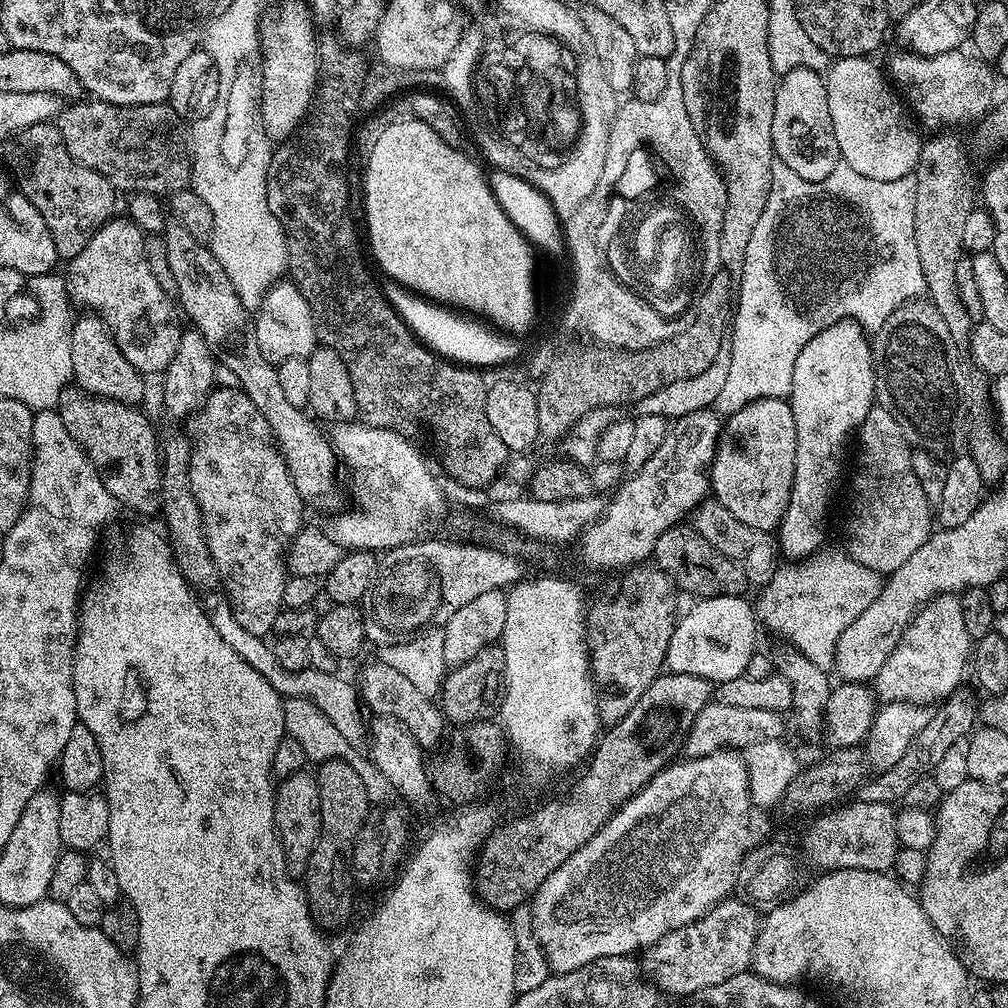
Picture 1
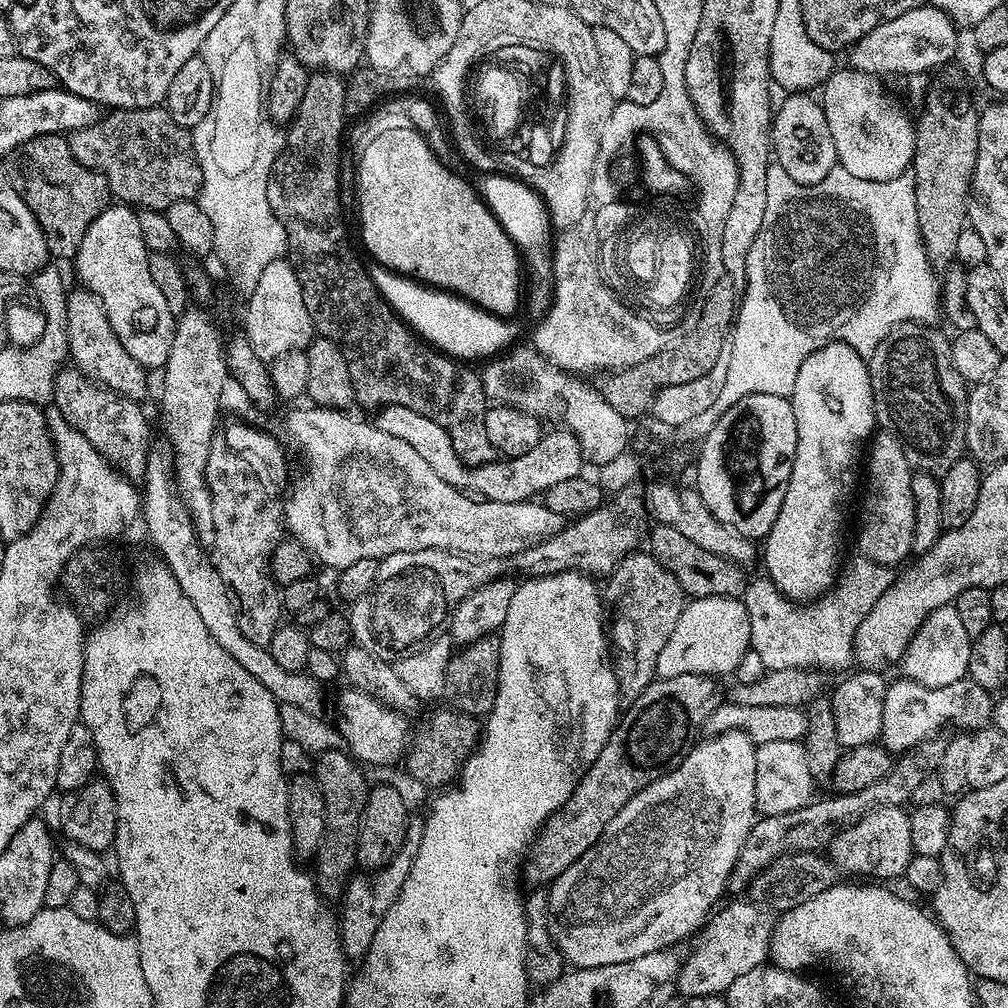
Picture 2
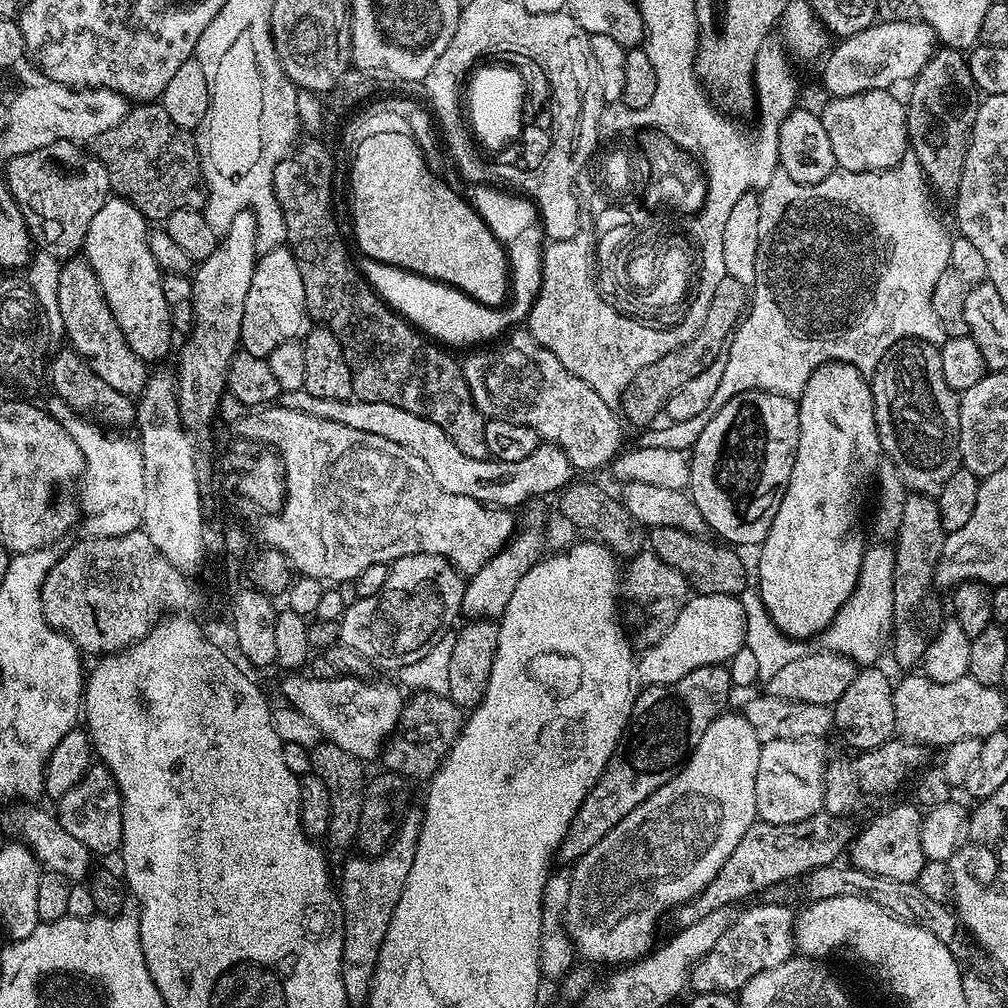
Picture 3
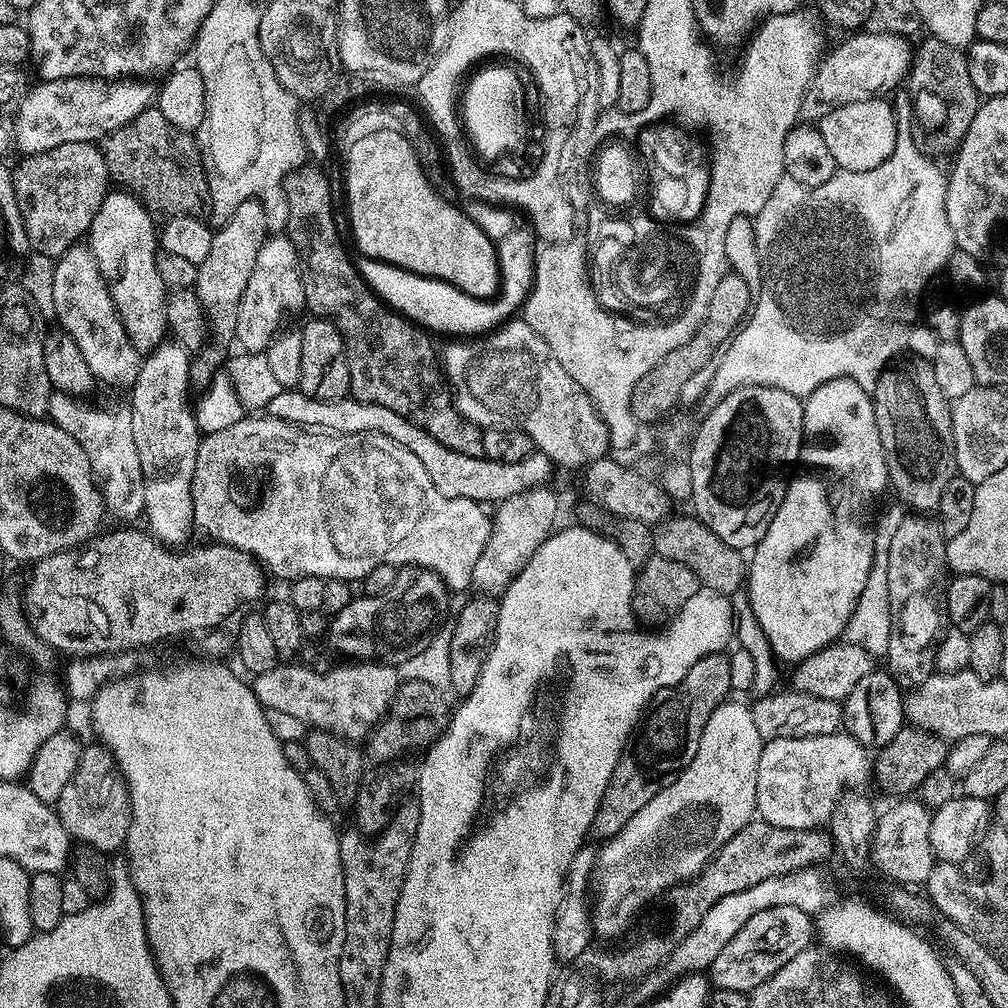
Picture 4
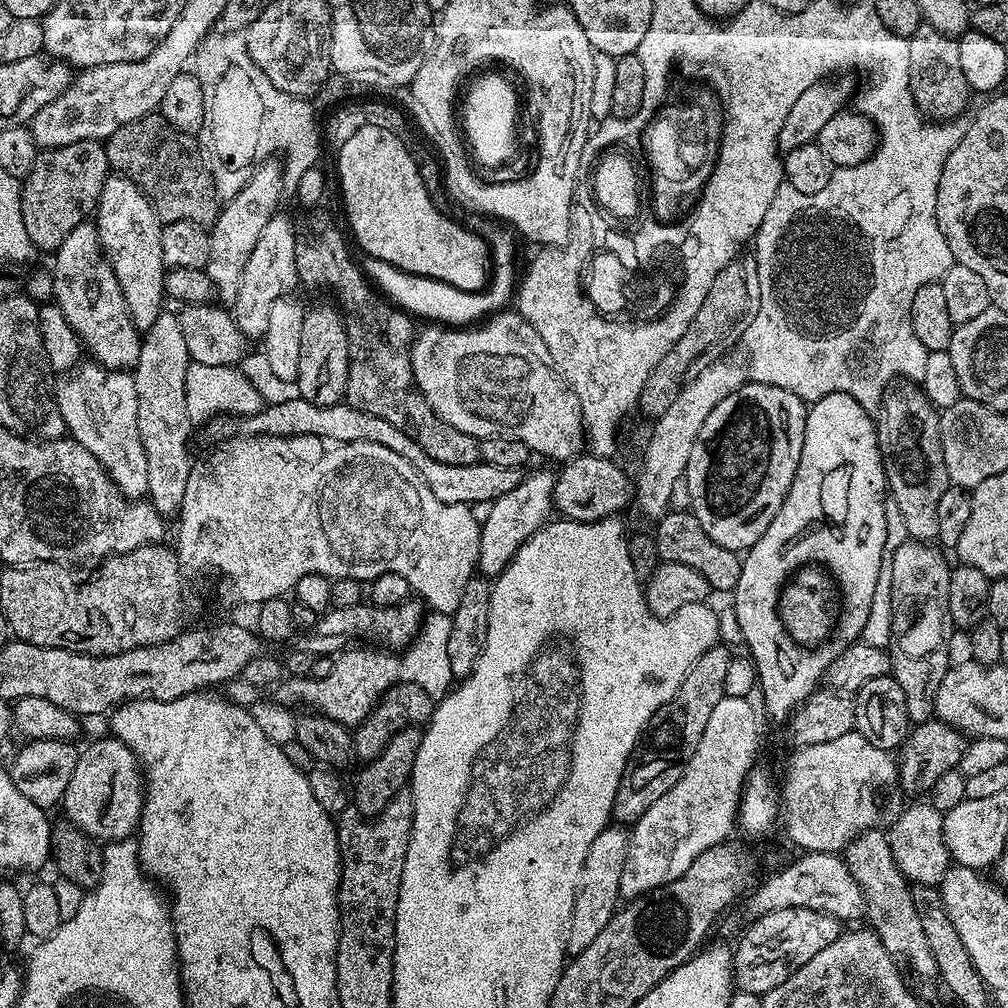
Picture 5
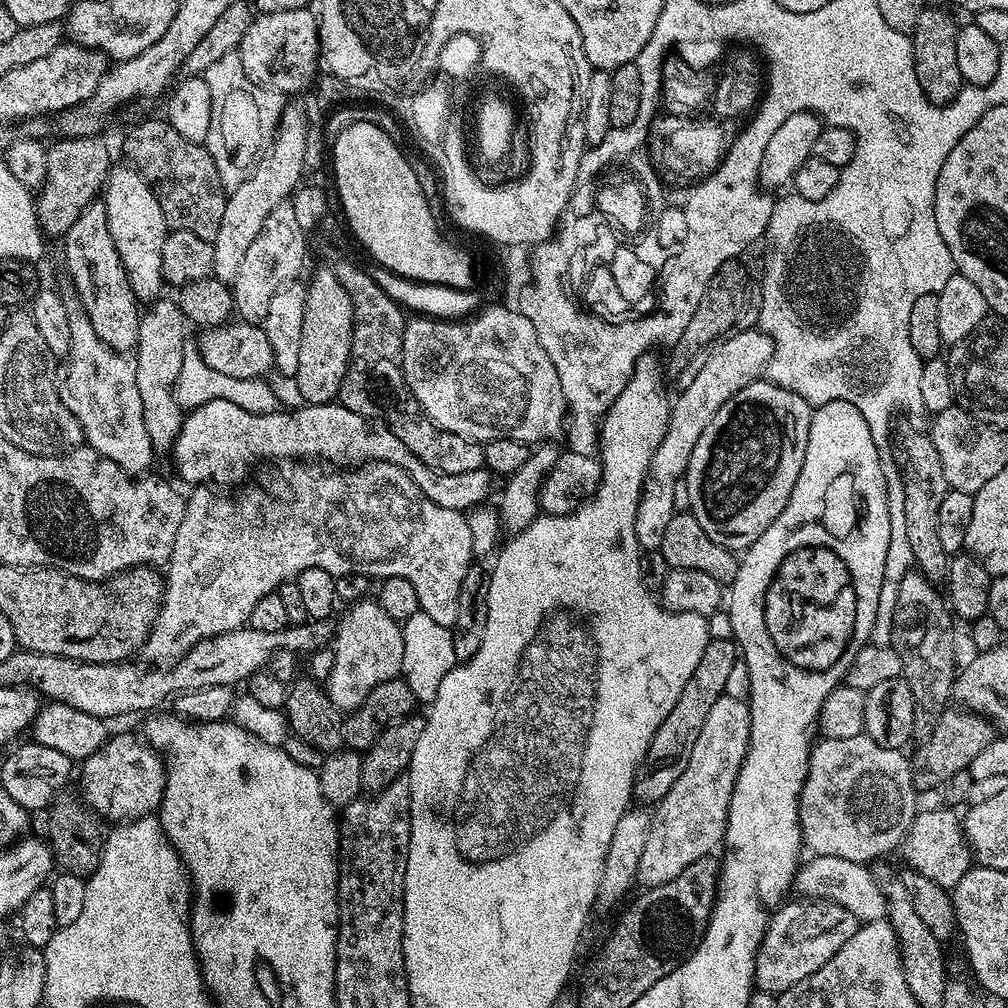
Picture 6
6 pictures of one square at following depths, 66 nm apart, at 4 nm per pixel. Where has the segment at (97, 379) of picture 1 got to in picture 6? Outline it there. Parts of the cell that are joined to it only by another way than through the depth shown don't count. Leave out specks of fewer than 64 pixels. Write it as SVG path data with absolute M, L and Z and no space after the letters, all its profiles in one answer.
M103 199L93 200L82 214L78 214L78 222L64 233L62 243L67 279L86 310L90 326L94 326L94 334L98 334L98 338L115 352L131 353L138 342L142 308L130 286L130 278L126 278L122 258L118 258L118 250L114 250L114 238L110 238Z

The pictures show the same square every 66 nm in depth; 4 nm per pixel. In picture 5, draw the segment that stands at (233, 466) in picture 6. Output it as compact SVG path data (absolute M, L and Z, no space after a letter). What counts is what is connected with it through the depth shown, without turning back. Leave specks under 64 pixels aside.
M299 398L284 400L281 404L261 407L257 416L245 416L239 421L241 433L250 436L325 436L334 440L365 440L378 442L382 446L390 446L402 458L406 458L416 467L418 474L434 490L434 498L447 504L467 504L469 506L487 506L492 501L502 498L506 490L514 490L518 486L521 469L510 466L490 466L483 462L470 466L450 466L430 458L422 450L422 446L405 434L398 426L390 426L386 418L374 418L374 414L366 414L362 410L352 408L347 402L318 406Z

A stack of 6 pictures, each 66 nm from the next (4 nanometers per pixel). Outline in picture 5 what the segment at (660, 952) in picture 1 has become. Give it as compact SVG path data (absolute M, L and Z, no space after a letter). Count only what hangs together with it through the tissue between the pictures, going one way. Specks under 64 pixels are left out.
M809 908L774 910L751 922L753 924L745 930L740 945L735 945L732 953L732 970L735 987L741 992L749 992L758 997L763 997L764 993L774 990L774 986L782 986L782 982L786 982L786 978L790 978L792 973L802 966L806 966L806 962L810 962L810 958L814 958L814 954L826 950L826 946L830 946L830 942L837 940L842 931L841 921L837 920L835 916L825 912L815 912Z

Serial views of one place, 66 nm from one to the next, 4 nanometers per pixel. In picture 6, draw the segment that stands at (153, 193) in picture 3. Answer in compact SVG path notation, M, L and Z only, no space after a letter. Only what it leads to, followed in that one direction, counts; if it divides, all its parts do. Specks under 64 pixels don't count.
M167 119L160 120L144 120L141 124L136 124L124 136L124 156L131 167L138 170L138 174L142 174L142 178L146 178L146 182L150 186L150 190L154 190L154 198L158 198L158 206L162 206L162 214L166 218L169 229L172 230L190 230L190 234L198 234L198 238L203 240L213 240L218 238L218 225L222 222L222 210L226 210L226 202L228 197L222 178L218 178L218 166L214 166L214 158L210 158L207 148L203 144L195 144L190 142L190 138L182 138L182 134L178 134L178 130L174 130L174 126L170 126Z

